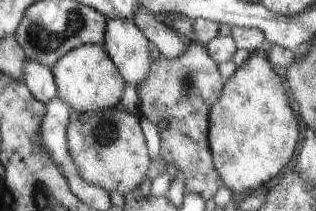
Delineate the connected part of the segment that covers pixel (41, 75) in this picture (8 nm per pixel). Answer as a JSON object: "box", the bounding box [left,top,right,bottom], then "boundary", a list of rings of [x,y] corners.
{"box":[23,58,57,106],"boundary":[[[27,58],[23,63],[23,82],[45,106],[57,98],[57,87],[51,70],[36,60]]]}

